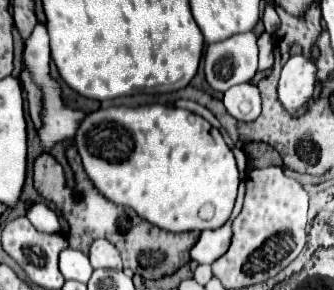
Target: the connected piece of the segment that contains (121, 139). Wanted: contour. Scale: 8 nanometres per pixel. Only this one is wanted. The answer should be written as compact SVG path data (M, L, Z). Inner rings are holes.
M161 104L139 108L127 106L111 106L105 110L101 108L93 114L87 114L87 118L81 122L79 132L75 136L75 144L79 148L85 172L105 198L109 198L115 204L133 208L141 218L163 230L169 232L213 230L223 226L231 216L237 198L237 186L241 182L235 156L227 148L219 130L189 110ZM205 204L215 206L215 216L211 220L199 218L199 208Z

